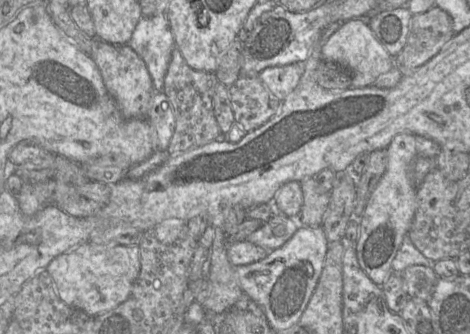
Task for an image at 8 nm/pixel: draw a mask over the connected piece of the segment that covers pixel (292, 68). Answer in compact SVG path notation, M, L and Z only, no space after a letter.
M302 64L267 67L259 73L259 77L268 90L282 102L298 86L303 74Z

